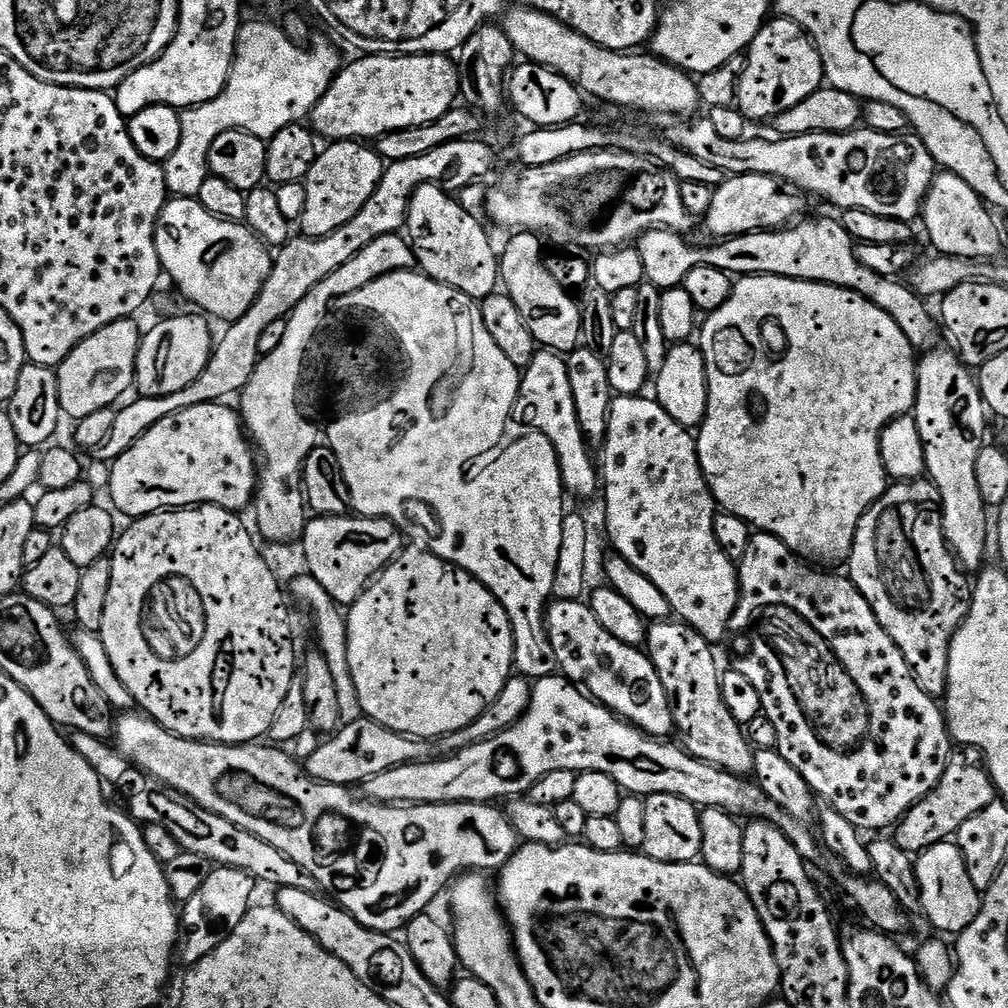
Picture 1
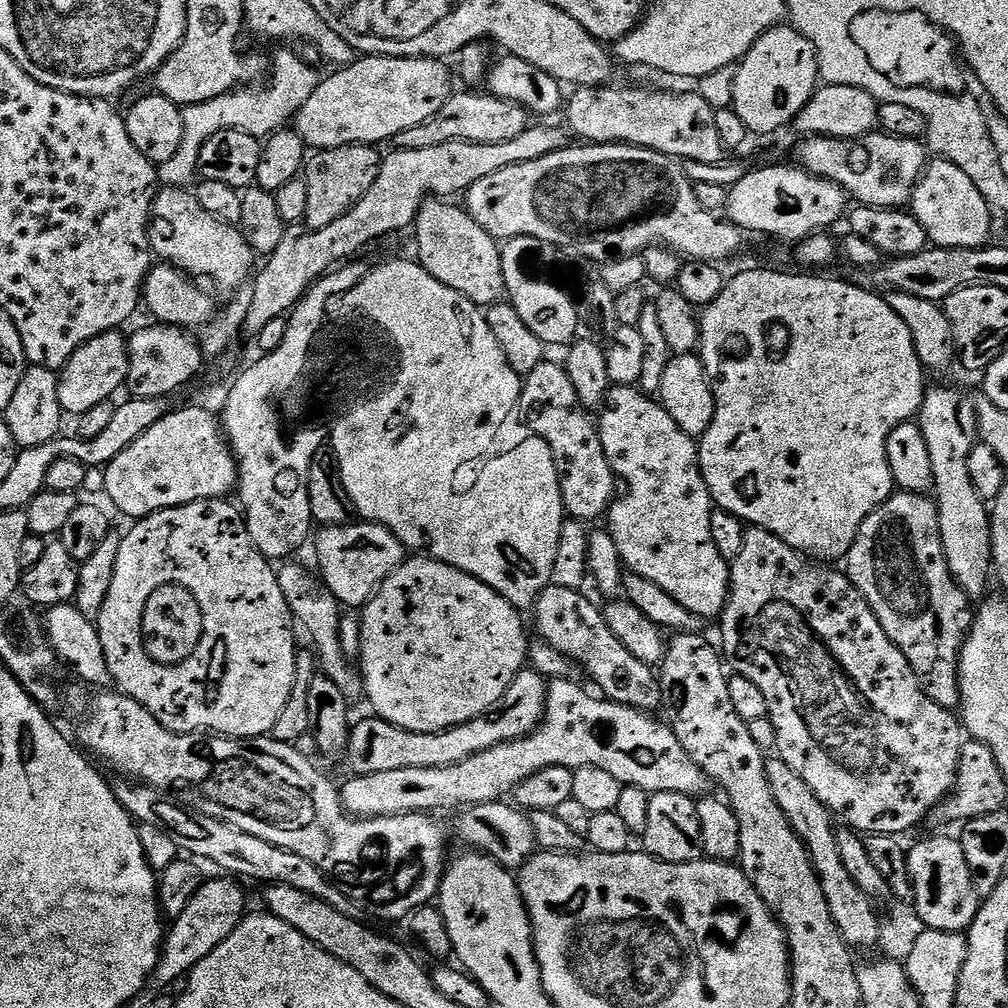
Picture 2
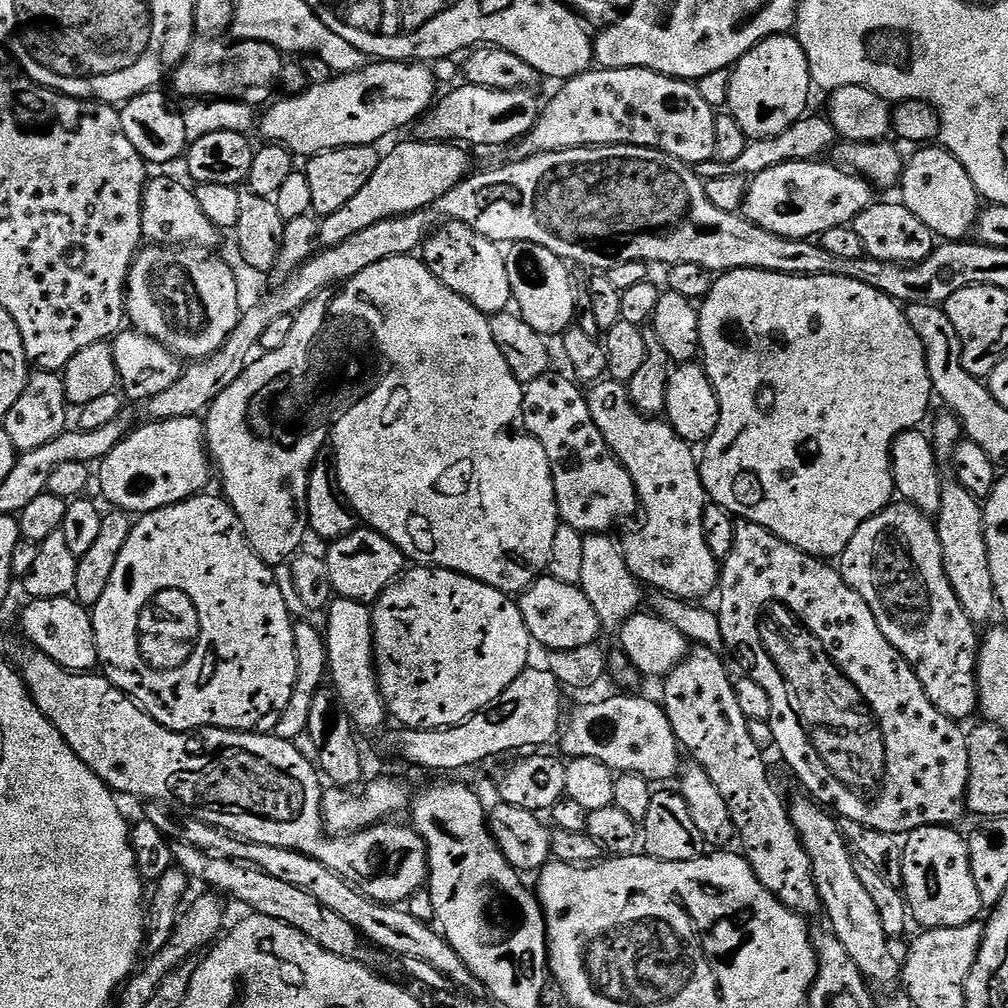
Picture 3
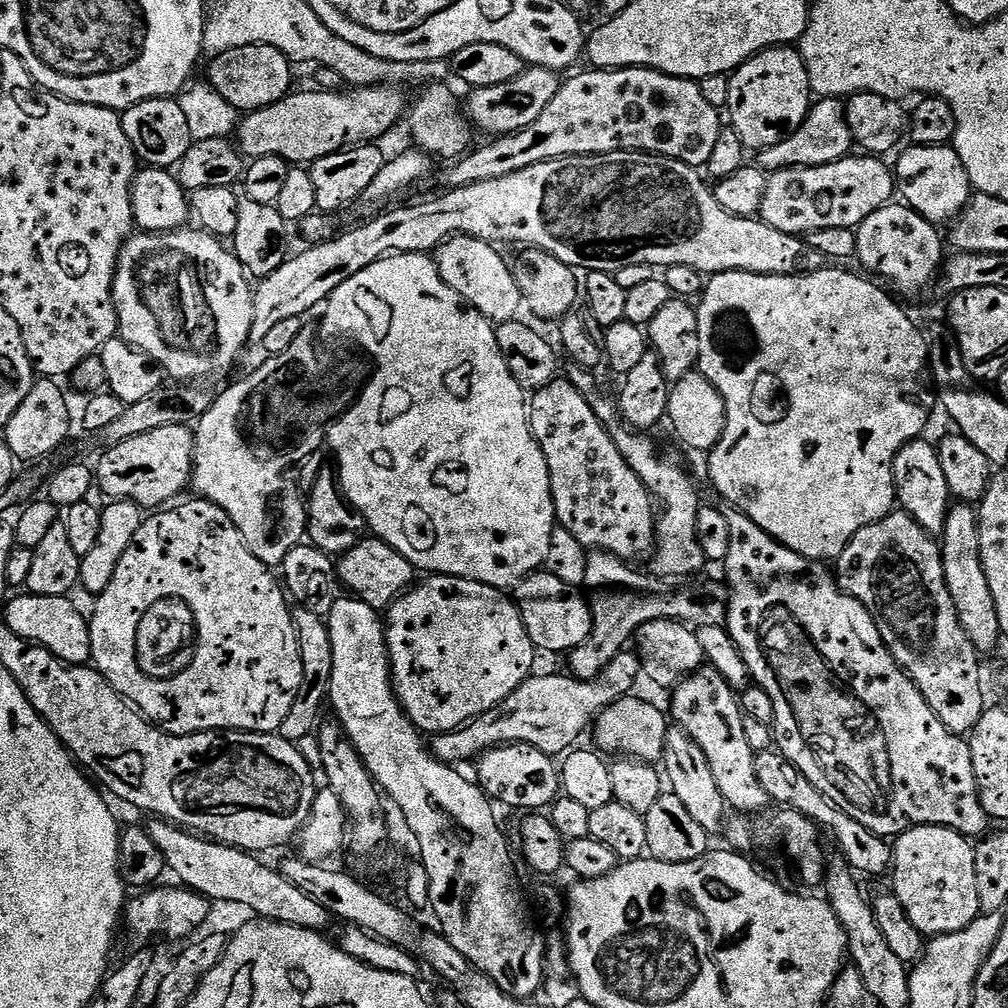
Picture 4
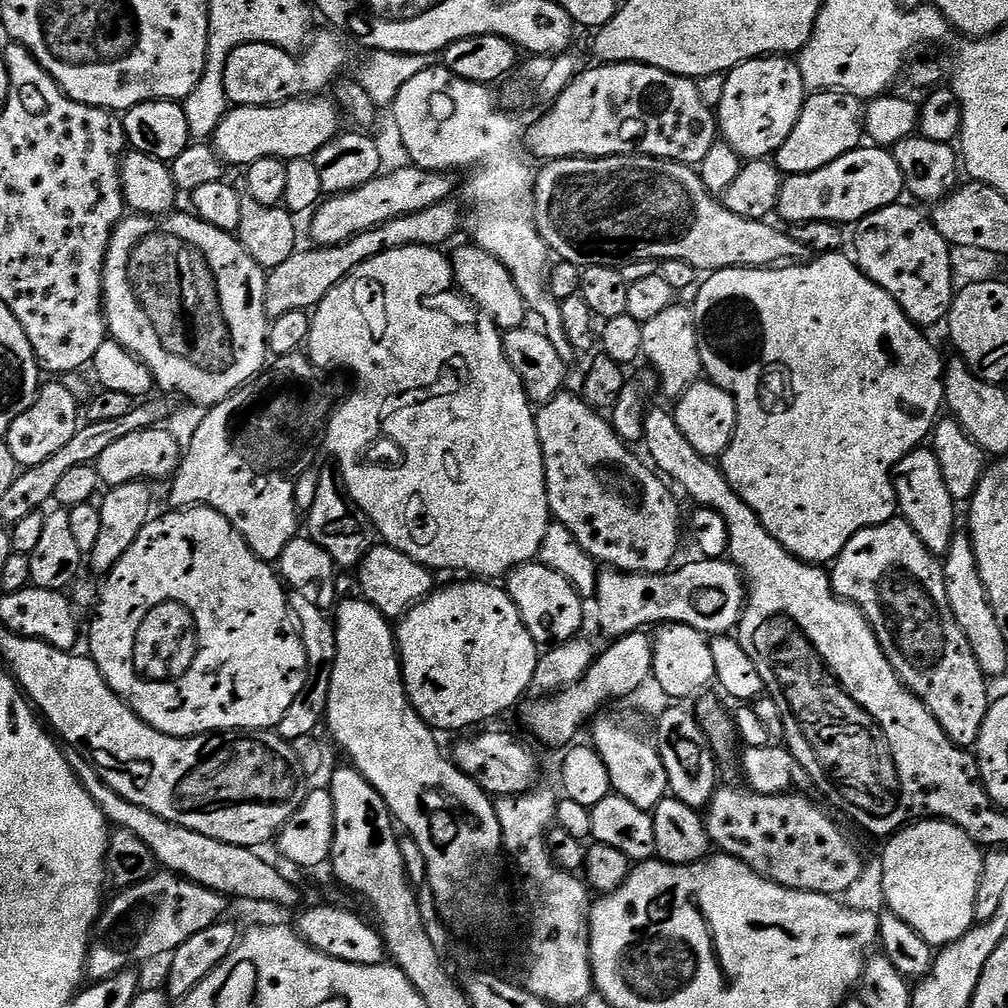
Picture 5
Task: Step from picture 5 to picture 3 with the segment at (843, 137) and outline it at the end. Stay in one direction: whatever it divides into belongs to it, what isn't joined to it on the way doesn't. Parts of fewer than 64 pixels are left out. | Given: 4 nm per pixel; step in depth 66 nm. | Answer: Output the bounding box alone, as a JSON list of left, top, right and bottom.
[694,115,838,180]

